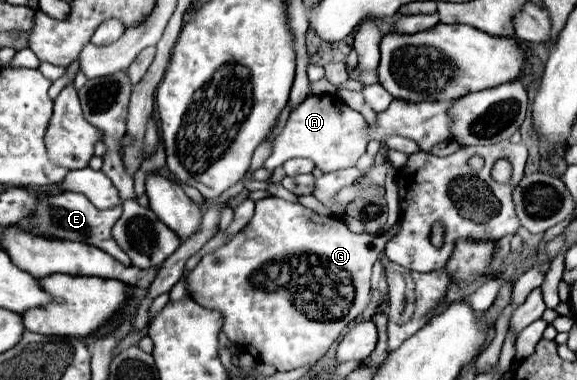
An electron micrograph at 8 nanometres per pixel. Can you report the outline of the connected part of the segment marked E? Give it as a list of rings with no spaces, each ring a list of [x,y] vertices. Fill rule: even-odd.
[[[63,192],[63,194],[57,194],[57,196],[43,196],[43,198],[39,198],[39,204],[35,208],[33,228],[41,236],[87,242],[87,244],[97,246],[99,250],[111,254],[123,266],[133,266],[131,260],[127,258],[127,254],[121,250],[121,246],[115,242],[115,238],[111,234],[111,230],[113,230],[115,222],[119,220],[119,216],[121,216],[121,206],[99,210],[99,208],[95,208],[89,202],[89,198],[85,194],[81,194],[81,192]]]

